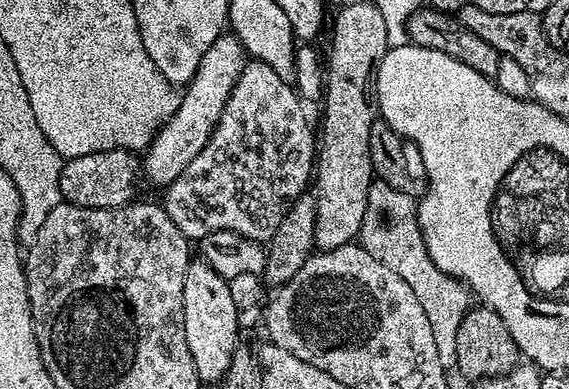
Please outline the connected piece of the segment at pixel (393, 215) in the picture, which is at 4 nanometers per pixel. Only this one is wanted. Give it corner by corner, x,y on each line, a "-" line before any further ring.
375,182
367,194
367,214
363,214
363,226
359,243
383,266
395,270
407,286
415,293
415,299
423,305
427,318
431,322
431,331
435,333
435,346
439,349
439,362
447,370
457,367
457,351
455,338
459,334
459,326
471,307
471,293
461,281
448,276
435,262
431,262
431,254
427,254
425,234
417,221
417,200
410,193
400,192
391,186

